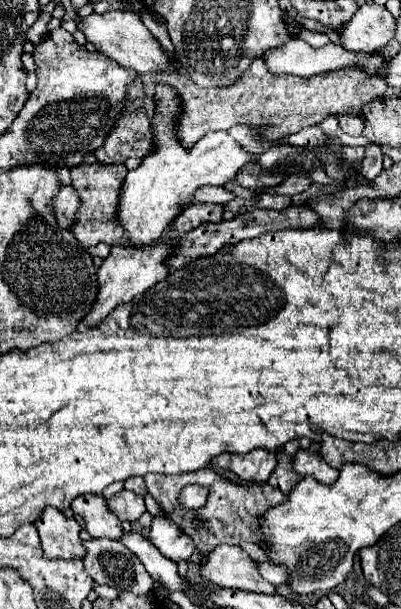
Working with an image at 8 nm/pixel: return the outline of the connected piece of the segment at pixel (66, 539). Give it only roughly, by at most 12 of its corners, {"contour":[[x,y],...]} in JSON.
{"contour":[[46,507],[34,525],[48,559],[82,559],[80,523]]}

